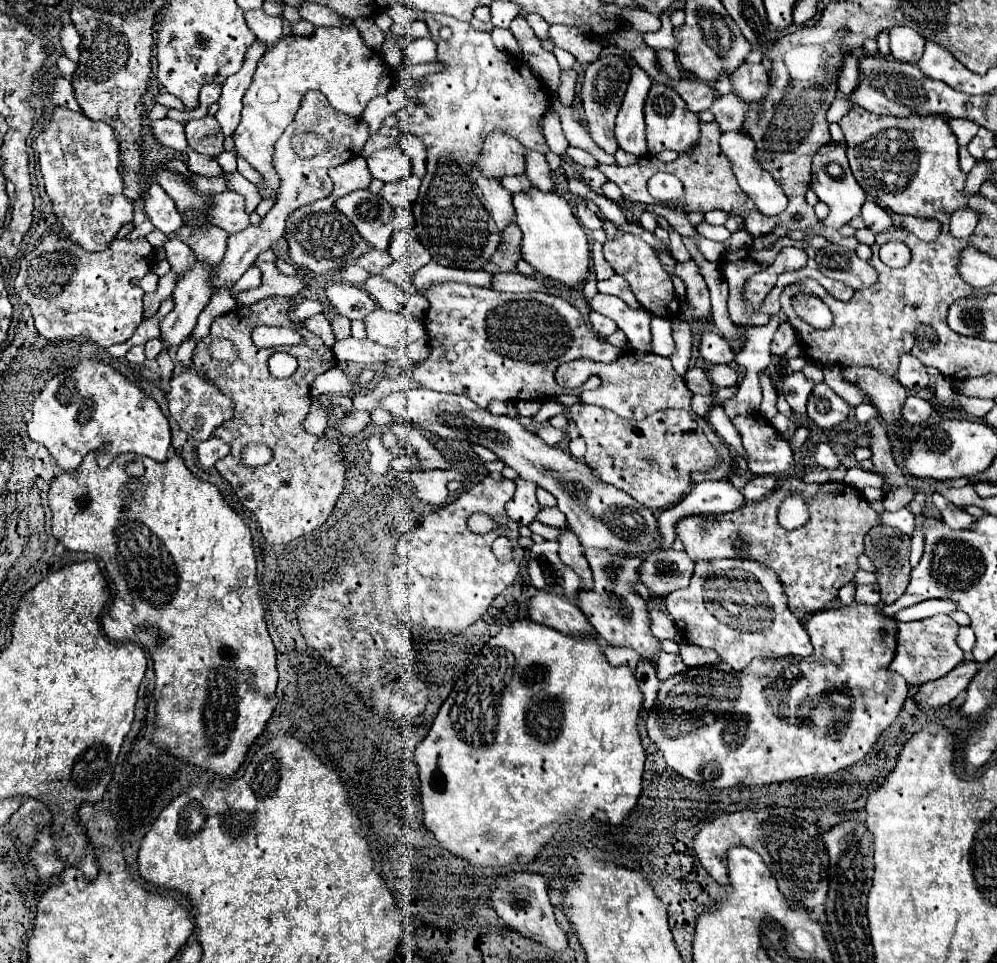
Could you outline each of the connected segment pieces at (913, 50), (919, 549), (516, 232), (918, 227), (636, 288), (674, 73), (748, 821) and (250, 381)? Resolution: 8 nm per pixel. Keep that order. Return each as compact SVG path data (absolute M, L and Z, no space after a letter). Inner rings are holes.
M899 26L889 32L889 38L891 38L891 54L895 60L917 64L919 58L923 56L925 38L921 38L915 30Z
M915 528L915 534L911 536L911 568L915 568L923 556L923 546L925 546L925 540L923 540L923 534Z
M517 226L505 228L503 244L499 246L499 252L495 252L495 258L491 258L491 264L487 264L487 272L499 274L499 272L515 272L517 262L521 260L521 240L523 234Z
M903 216L901 226L923 240L935 240L935 236L939 236L939 224L933 220L915 220L913 216Z
M619 232L615 240L607 240L603 244L603 254L605 254L605 260L613 266L613 270L617 274L621 274L629 284L631 284L631 290L635 294L635 298L639 300L639 304L649 310L651 314L655 316L665 316L669 318L669 304L677 300L675 296L675 290L673 290L673 276L663 268L659 256L655 254L655 250L643 242L639 236L635 234L625 234L625 232Z
M657 50L657 64L659 64L659 68L661 68L663 72L667 72L671 78L677 78L677 80L689 78L689 74L677 66L677 62L675 62L675 52L671 52L671 50Z
M745 808L717 816L695 836L693 850L705 870L719 884L727 884L725 856L733 844L745 844L747 848L755 850L769 864L771 872L777 874L779 890L789 900L803 902L811 910L825 904L829 890L829 852L817 824L807 822L785 808L765 808L759 812Z
M271 296L255 302L253 306L239 306L213 320L211 332L197 344L193 352L193 364L201 374L217 378L219 388L227 388L227 396L235 400L235 418L227 420L215 430L217 438L223 438L231 446L231 454L219 460L215 466L223 478L229 480L237 498L247 510L253 510L261 532L269 544L287 544L297 536L303 536L331 516L335 502L345 488L345 464L343 450L335 436L313 436L305 432L303 420L309 410L309 386L313 380L335 366L333 352L323 344L323 340L309 332L303 322L293 322L289 310L293 308L293 298ZM257 326L283 326L293 328L303 336L299 346L279 346L279 348L257 348L251 340L251 330ZM215 338L233 340L237 348L237 362L227 364L213 360L209 356L209 344ZM275 352L289 352L297 358L299 368L291 378L275 378L267 368L267 358ZM247 444L265 444L273 452L271 464L249 468L241 462L241 452Z

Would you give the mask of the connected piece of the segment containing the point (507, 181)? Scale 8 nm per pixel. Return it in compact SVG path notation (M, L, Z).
M525 176L503 178L503 180L499 180L499 182L501 182L501 186L503 186L507 192L511 192L511 194L515 194L515 192L523 192L523 190L531 188L531 182L529 182Z

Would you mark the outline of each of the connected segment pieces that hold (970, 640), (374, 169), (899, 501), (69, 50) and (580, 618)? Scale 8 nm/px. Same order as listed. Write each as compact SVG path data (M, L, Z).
M970 626L959 627L957 644L966 655L971 653L975 644L975 635Z
M399 146L375 150L367 158L367 164L373 178L379 178L383 182L393 182L411 174L411 162Z
M897 488L897 490L889 490L887 496L883 498L883 508L889 512L895 512L899 508L905 508L909 502L913 500L913 490L907 488Z
M67 24L61 30L61 46L65 50L65 56L73 62L79 62L79 32L75 30L73 24Z
M537 590L537 594L529 600L529 616L535 622L541 622L545 626L551 626L567 634L575 634L575 636L593 634L595 636L593 626L587 622L579 606L571 604L565 596L551 594L547 590Z

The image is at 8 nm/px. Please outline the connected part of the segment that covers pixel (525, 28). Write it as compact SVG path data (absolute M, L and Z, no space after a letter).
M519 14L509 26L511 34L517 38L521 50L523 50L523 62L533 70L533 74L543 82L547 90L557 90L559 86L559 64L553 52L547 52L541 48L539 38L527 24L527 20Z

